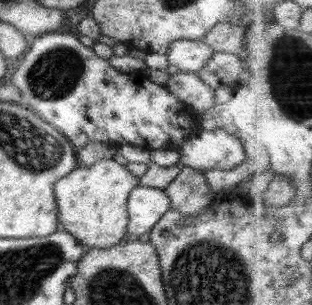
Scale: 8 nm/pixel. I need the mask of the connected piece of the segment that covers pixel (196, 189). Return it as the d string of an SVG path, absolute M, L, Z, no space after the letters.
M188 166L165 188L165 193L170 199L170 209L190 215L202 212L217 195L206 183L203 172Z

